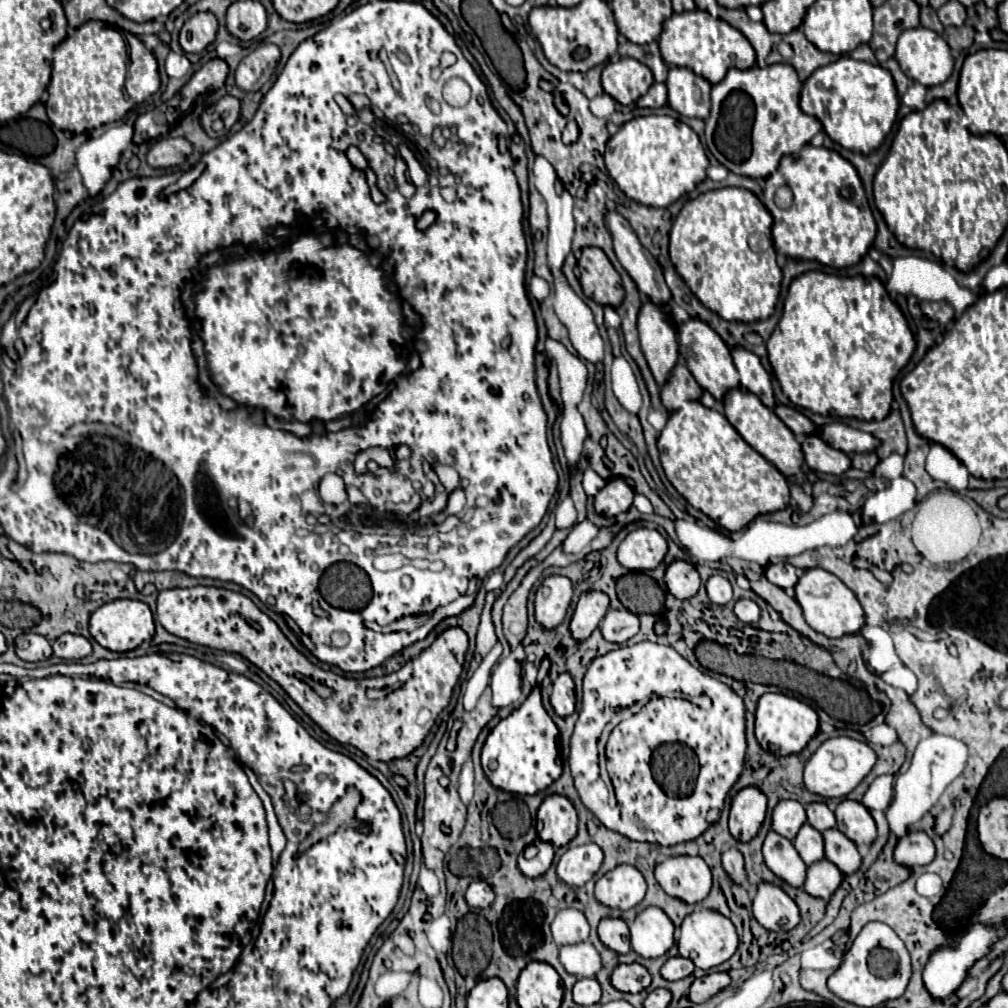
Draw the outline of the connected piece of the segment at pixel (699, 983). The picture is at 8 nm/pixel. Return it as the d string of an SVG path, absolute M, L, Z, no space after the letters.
M726 972L706 974L706 976L696 978L696 980L692 982L690 992L688 992L688 998L690 998L694 1004L706 1002L708 998L712 998L712 996L718 994L720 990L724 990L728 984L730 984L730 976L728 976Z

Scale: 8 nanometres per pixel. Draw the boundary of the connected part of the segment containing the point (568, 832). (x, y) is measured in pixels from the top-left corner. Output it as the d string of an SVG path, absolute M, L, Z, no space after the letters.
M562 794L546 796L538 808L538 820L542 820L544 828L540 830L540 838L544 842L558 846L566 846L576 836L576 808Z

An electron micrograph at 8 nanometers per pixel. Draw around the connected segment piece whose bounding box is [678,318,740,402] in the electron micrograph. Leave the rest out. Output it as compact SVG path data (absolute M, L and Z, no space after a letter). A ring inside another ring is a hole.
M690 318L688 322L682 322L678 326L678 340L680 340L680 354L684 354L684 358L688 360L688 370L692 372L696 382L704 390L708 390L718 402L722 402L730 390L740 388L740 378L732 362L730 348L706 322L702 322L700 318Z

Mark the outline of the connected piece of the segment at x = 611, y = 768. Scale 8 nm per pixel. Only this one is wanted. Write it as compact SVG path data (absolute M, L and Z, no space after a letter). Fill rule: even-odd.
M640 642L634 646L612 650L600 658L594 658L584 676L582 712L570 738L568 762L570 762L574 786L578 790L582 804L606 828L616 830L630 840L658 842L662 846L674 846L680 842L694 840L708 826L712 826L712 822L718 820L718 814L724 806L724 798L742 772L744 754L746 754L744 728L746 728L744 700L730 686L694 668L672 646ZM596 692L600 692L600 710L594 712L592 698L596 698ZM618 710L622 710L622 720L614 726L606 742L606 770L610 774L612 788L616 794L616 806L612 808L608 802L608 788L602 782L598 770L598 740L604 728L608 726L608 722L614 718L614 714L618 714Z

